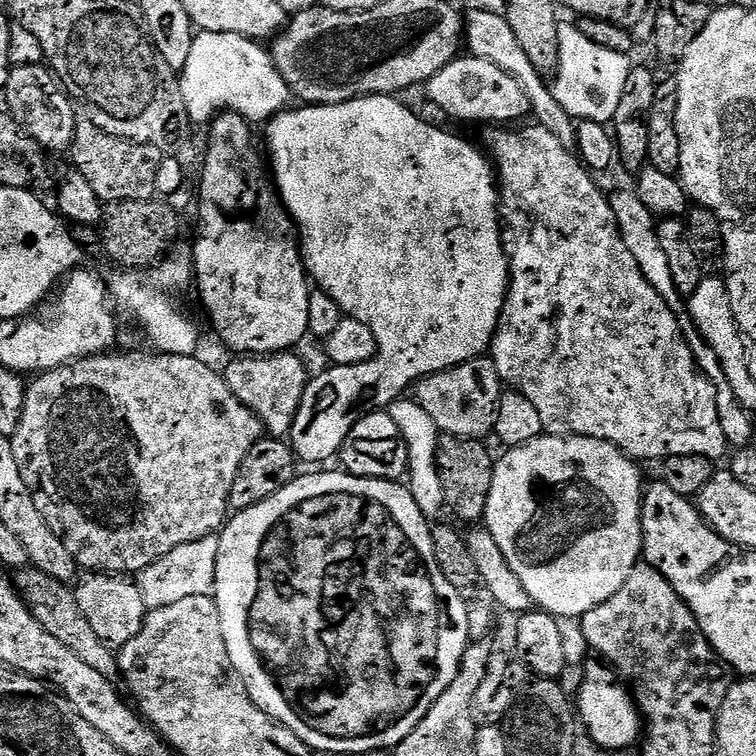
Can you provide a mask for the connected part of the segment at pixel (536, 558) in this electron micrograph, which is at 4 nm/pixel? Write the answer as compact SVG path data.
M547 434L534 438L517 448L509 448L503 453L505 456L495 461L496 469L494 478L490 486L490 498L484 511L483 523L488 529L488 533L498 542L498 550L510 562L510 570L518 574L518 582L526 586L526 594L530 594L533 605L537 609L550 613L557 618L564 616L573 616L579 618L584 616L594 606L602 606L606 598L614 598L618 590L622 590L622 582L630 578L630 570L641 563L642 549L644 546L644 535L642 534L642 505L644 505L644 490L646 480L640 477L641 465L633 460L631 456L626 455L621 448L605 440L595 440L589 436L549 436Z

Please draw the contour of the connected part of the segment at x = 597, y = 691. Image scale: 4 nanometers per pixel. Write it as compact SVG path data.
M603 662L588 664L584 668L584 681L580 684L578 716L588 727L592 740L600 748L628 748L642 736L640 709L629 689L618 679L615 671Z

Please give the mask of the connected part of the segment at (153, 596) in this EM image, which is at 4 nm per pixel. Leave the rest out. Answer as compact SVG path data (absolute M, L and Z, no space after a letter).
M213 534L198 542L186 542L186 546L178 546L170 550L158 562L146 566L138 574L138 583L142 590L144 605L148 609L170 606L185 598L195 596L212 596L216 591L216 571L218 570L219 535Z

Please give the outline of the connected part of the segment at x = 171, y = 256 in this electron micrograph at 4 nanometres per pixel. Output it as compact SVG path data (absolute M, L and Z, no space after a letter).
M177 246L160 261L147 270L124 270L110 280L110 292L117 301L132 308L136 316L144 323L148 336L152 339L151 347L157 353L170 356L195 356L200 344L200 332L196 324L184 313L180 300L176 295L184 292L194 280L194 261L191 251Z

